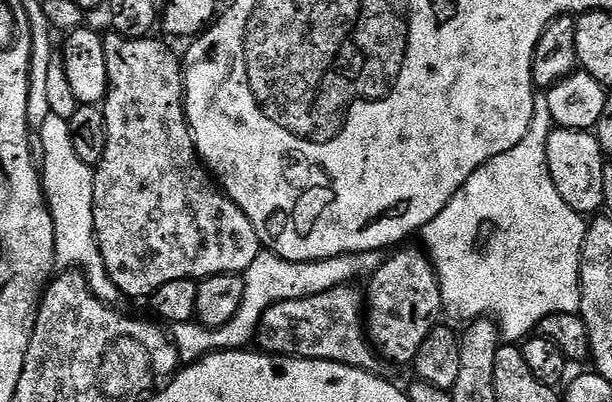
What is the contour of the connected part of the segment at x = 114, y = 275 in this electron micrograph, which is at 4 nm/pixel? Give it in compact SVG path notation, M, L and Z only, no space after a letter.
M112 31L104 34L105 54L107 55L107 75L109 76L109 94L103 102L103 112L107 123L107 151L103 151L103 159L95 166L93 182L95 183L95 235L99 243L99 251L103 255L103 263L107 267L107 275L115 283L118 294L129 297L152 298L153 293L163 283L175 283L175 279L204 279L223 275L224 273L244 274L251 263L261 252L263 246L259 235L255 235L255 227L251 227L251 219L243 215L243 211L230 197L215 184L214 178L205 168L200 157L197 156L197 148L193 142L193 133L189 129L189 120L185 114L185 75L183 72L183 61L164 45L166 42L153 41L149 37L122 37L119 33Z

